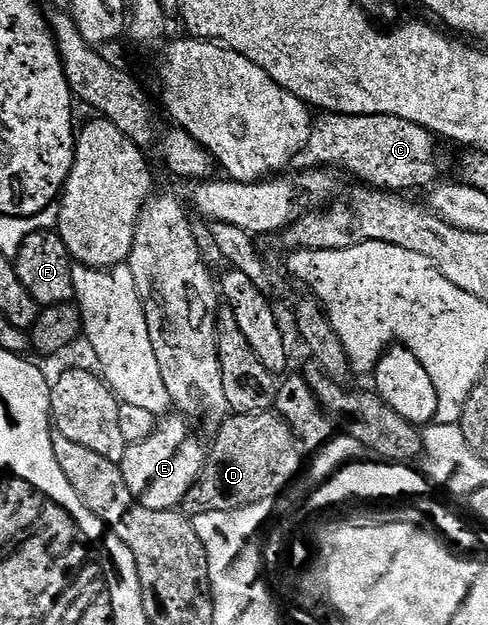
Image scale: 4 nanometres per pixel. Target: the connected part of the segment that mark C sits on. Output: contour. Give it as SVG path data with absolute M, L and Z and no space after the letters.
M330 114L315 123L310 140L300 149L294 162L297 167L314 170L317 168L333 168L341 166L349 170L356 179L366 183L369 187L389 192L412 192L415 186L424 186L427 182L435 183L440 174L440 162L436 159L436 145L438 139L426 128L414 124L410 120L402 120L398 116L385 114Z

